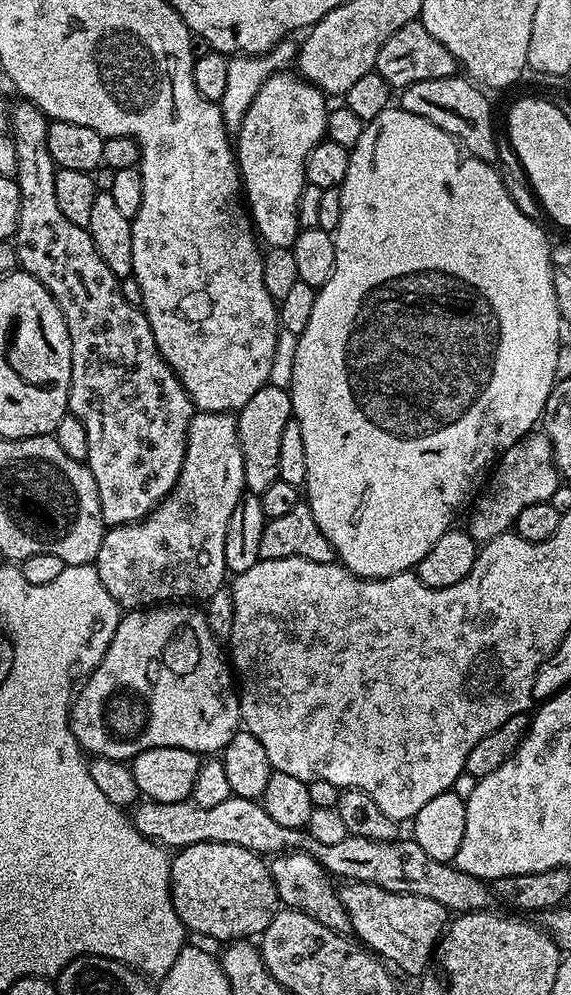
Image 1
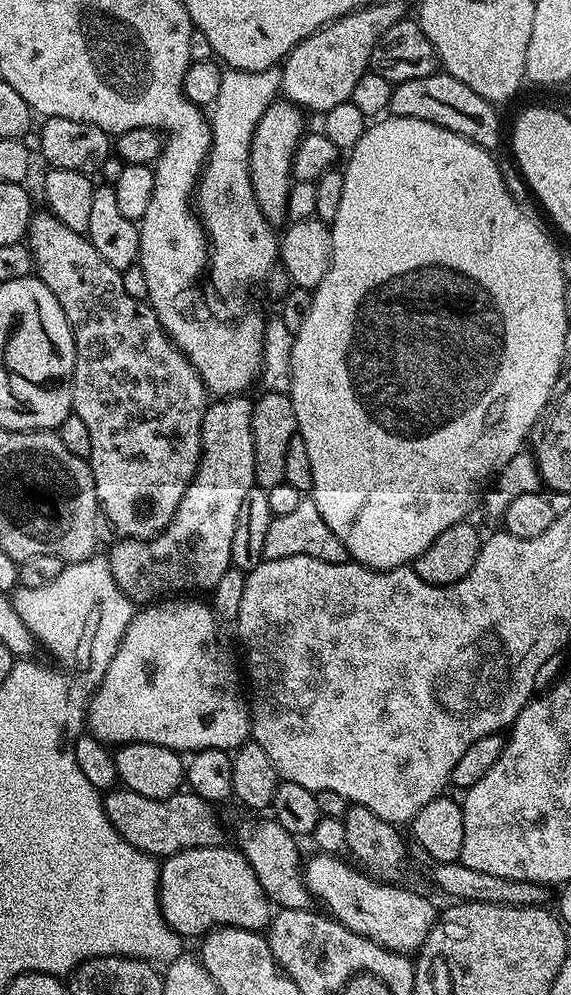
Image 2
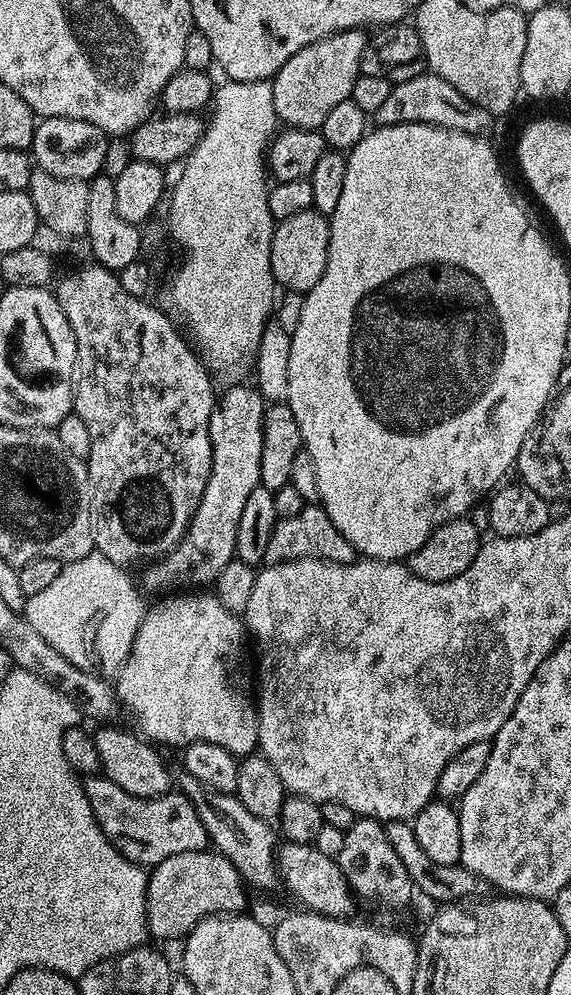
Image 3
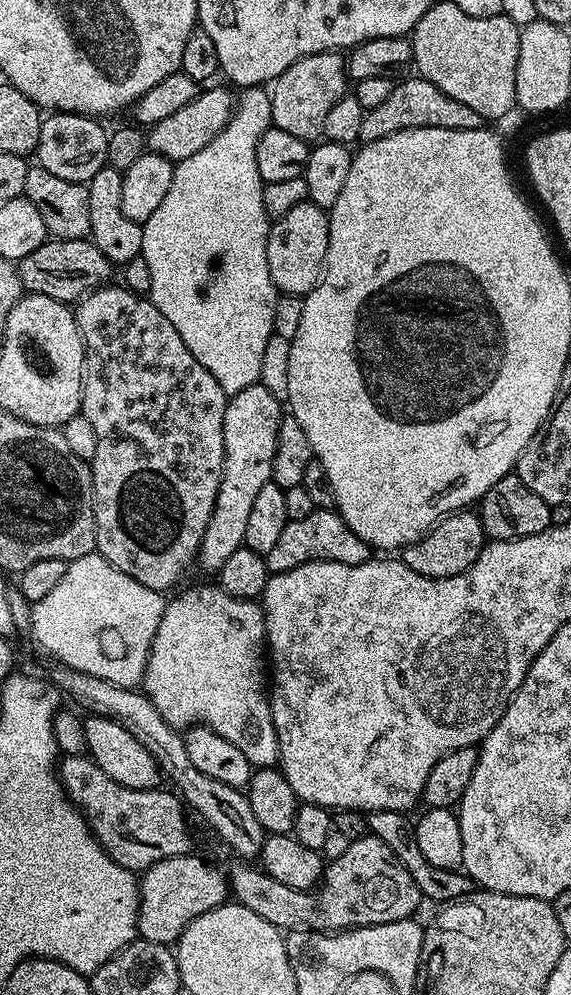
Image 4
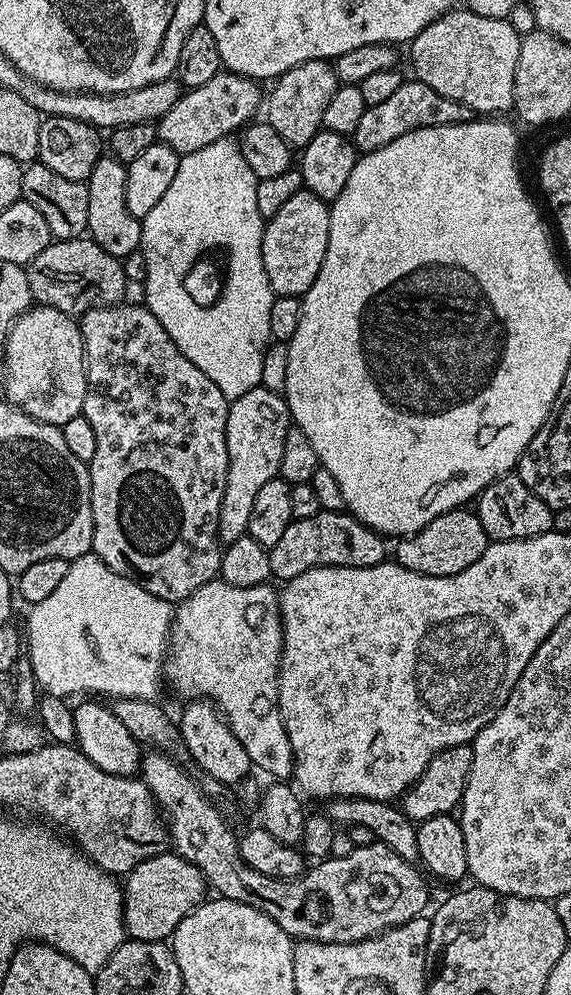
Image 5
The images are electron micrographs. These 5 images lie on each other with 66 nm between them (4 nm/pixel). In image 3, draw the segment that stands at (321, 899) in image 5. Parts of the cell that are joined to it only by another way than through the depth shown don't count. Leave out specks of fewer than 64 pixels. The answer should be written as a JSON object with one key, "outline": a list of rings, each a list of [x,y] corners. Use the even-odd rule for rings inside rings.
{"outline":[[[356,818],[353,825],[344,830],[338,863],[346,882],[361,901],[369,900],[370,903],[381,904],[384,908],[400,908],[414,896],[410,874],[406,866],[402,866],[402,858],[394,854],[387,827],[381,821]]]}

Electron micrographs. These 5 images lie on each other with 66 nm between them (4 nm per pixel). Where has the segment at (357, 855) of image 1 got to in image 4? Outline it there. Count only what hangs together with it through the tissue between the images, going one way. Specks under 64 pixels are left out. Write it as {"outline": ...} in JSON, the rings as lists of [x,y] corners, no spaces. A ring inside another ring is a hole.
{"outline":[[[87,755],[64,756],[58,764],[58,775],[60,783],[64,785],[64,791],[68,793],[71,803],[80,809],[88,828],[96,841],[104,847],[104,852],[131,872],[142,874],[150,866],[162,862],[166,858],[175,856],[186,856],[193,851],[192,832],[188,829],[188,816],[186,805],[175,791],[163,792],[163,787],[143,788],[134,790],[130,786],[122,786],[106,774]]]}

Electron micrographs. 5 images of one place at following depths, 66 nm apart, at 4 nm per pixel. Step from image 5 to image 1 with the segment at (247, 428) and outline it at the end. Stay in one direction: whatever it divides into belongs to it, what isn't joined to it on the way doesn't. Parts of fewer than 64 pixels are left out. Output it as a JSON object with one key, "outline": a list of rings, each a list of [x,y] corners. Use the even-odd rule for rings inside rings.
{"outline":[[[193,411],[182,470],[168,497],[143,520],[134,524],[118,524],[104,533],[94,563],[98,578],[102,578],[102,586],[106,586],[110,598],[114,598],[121,609],[139,610],[169,602],[206,602],[218,594],[218,590],[226,584],[226,526],[230,526],[230,514],[234,514],[234,506],[238,506],[245,492],[244,462],[236,416],[231,412]]]}

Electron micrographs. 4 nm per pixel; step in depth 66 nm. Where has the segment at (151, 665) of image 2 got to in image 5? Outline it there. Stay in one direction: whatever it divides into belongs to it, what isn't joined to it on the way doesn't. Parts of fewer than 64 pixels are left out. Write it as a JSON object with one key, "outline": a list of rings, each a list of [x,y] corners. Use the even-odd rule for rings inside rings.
{"outline":[[[219,578],[206,582],[194,594],[190,594],[184,600],[175,605],[172,617],[172,630],[168,641],[168,654],[162,669],[166,680],[172,683],[172,688],[184,698],[203,698],[216,705],[217,709],[226,717],[228,725],[234,730],[234,736],[238,742],[242,742],[242,750],[250,754],[250,762],[257,768],[261,768],[266,775],[272,776],[277,781],[284,782],[289,779],[296,771],[294,762],[294,750],[290,746],[290,738],[286,734],[286,726],[282,722],[282,710],[278,700],[278,682],[280,681],[280,659],[282,658],[282,642],[284,641],[284,627],[280,617],[280,598],[277,589],[272,589],[271,583],[259,584],[258,586],[234,586]]]}

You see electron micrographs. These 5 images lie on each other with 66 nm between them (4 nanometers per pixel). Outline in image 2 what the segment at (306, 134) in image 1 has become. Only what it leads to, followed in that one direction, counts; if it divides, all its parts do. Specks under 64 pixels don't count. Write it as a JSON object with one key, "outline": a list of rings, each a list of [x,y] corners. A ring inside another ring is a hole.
{"outline":[[[274,102],[268,107],[266,114],[262,114],[254,130],[254,138],[250,146],[250,182],[254,186],[254,198],[258,198],[258,206],[262,214],[273,226],[283,225],[288,220],[286,202],[288,192],[294,183],[292,159],[296,148],[300,145],[301,136],[306,132],[304,116],[305,113],[295,104]]]}

